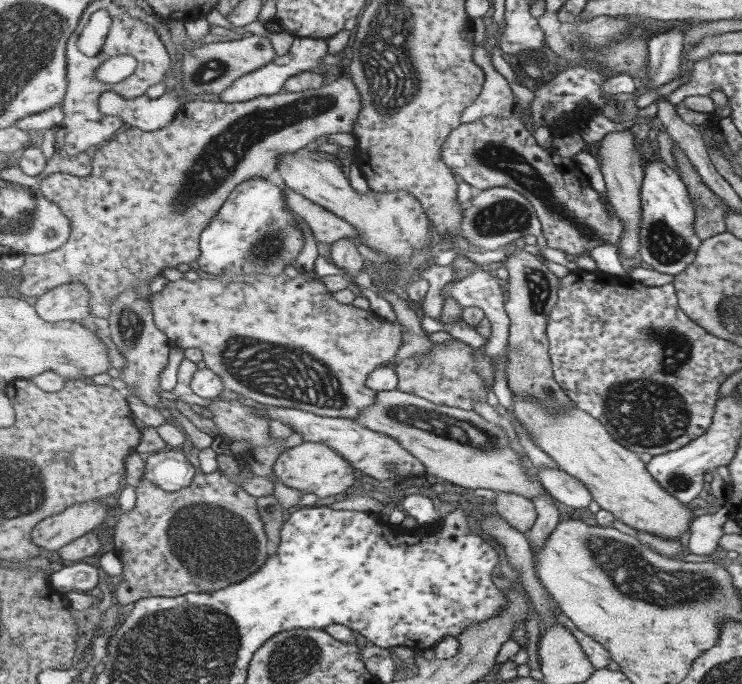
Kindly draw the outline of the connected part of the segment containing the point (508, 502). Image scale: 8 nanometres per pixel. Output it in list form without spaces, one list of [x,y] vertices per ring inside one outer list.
[[[496,492],[495,494],[497,494],[496,511],[518,531],[525,534],[531,531],[539,516],[536,504],[517,494],[507,494],[507,492]]]

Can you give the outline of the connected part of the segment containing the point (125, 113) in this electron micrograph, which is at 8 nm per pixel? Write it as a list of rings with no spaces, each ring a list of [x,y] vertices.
[[[170,90],[156,99],[146,95],[126,99],[115,91],[104,92],[100,98],[100,109],[106,116],[117,116],[142,131],[158,131],[169,126],[182,106],[181,94]]]

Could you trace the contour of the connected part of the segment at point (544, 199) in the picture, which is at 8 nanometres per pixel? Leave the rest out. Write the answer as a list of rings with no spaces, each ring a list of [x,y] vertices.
[[[485,116],[477,122],[461,123],[445,141],[442,157],[448,167],[469,185],[483,190],[506,186],[526,196],[534,204],[548,248],[581,256],[602,245],[614,245],[616,248],[619,245],[624,229],[608,201],[599,199],[599,194],[589,185],[587,176],[581,172],[575,160],[562,157],[553,148],[539,146],[519,116]]]

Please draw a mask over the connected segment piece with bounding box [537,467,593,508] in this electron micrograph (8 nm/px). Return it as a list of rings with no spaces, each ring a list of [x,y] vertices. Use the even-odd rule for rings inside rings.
[[[543,467],[537,470],[540,480],[543,480],[546,490],[558,502],[573,508],[588,508],[593,501],[589,495],[589,488],[567,471],[558,468]]]

